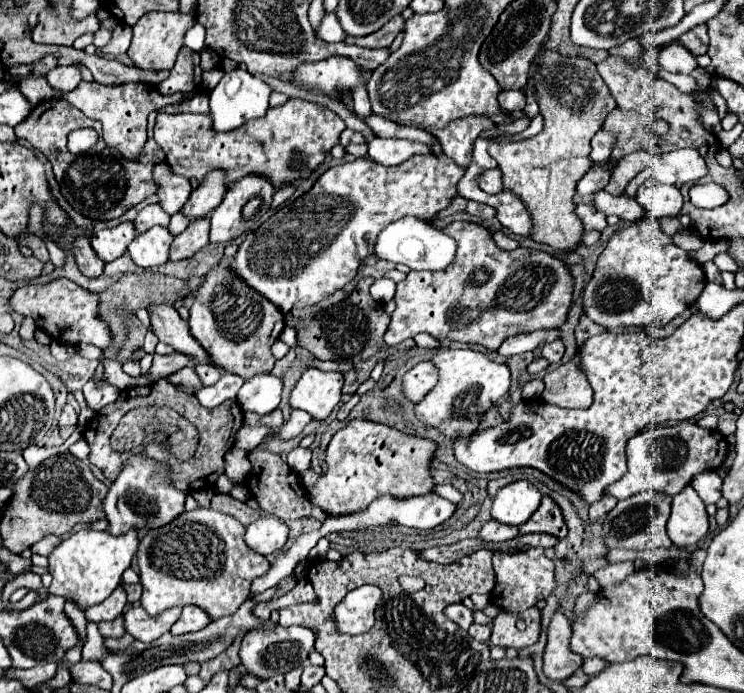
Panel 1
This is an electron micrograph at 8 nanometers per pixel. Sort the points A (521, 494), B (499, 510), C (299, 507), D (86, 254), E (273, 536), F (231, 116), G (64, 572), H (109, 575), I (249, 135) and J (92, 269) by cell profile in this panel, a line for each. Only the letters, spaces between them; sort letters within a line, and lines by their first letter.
A B
C
D J
E
F
G H
I

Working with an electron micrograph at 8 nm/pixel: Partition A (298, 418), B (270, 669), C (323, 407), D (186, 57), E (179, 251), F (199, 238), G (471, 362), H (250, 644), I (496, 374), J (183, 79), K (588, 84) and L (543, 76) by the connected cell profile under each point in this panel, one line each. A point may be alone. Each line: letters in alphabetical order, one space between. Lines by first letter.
A
B H
C
D J
E F
G I
K L

